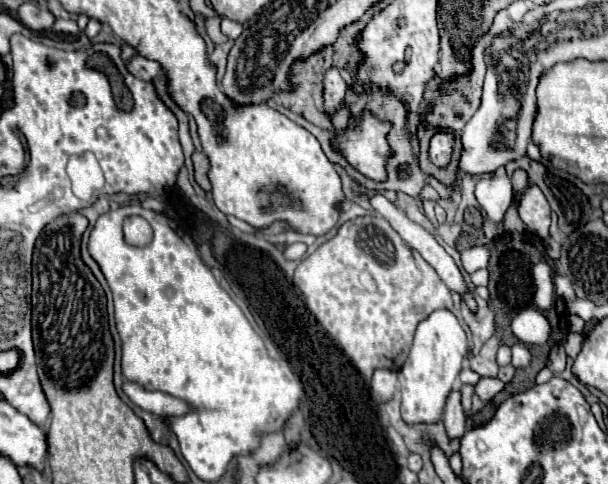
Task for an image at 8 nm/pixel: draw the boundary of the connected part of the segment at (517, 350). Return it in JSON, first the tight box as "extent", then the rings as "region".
{"extent":[512,344,530,368],"region":[[[522,344],[512,346],[512,366],[514,368],[524,368],[530,364],[530,352]]]}

